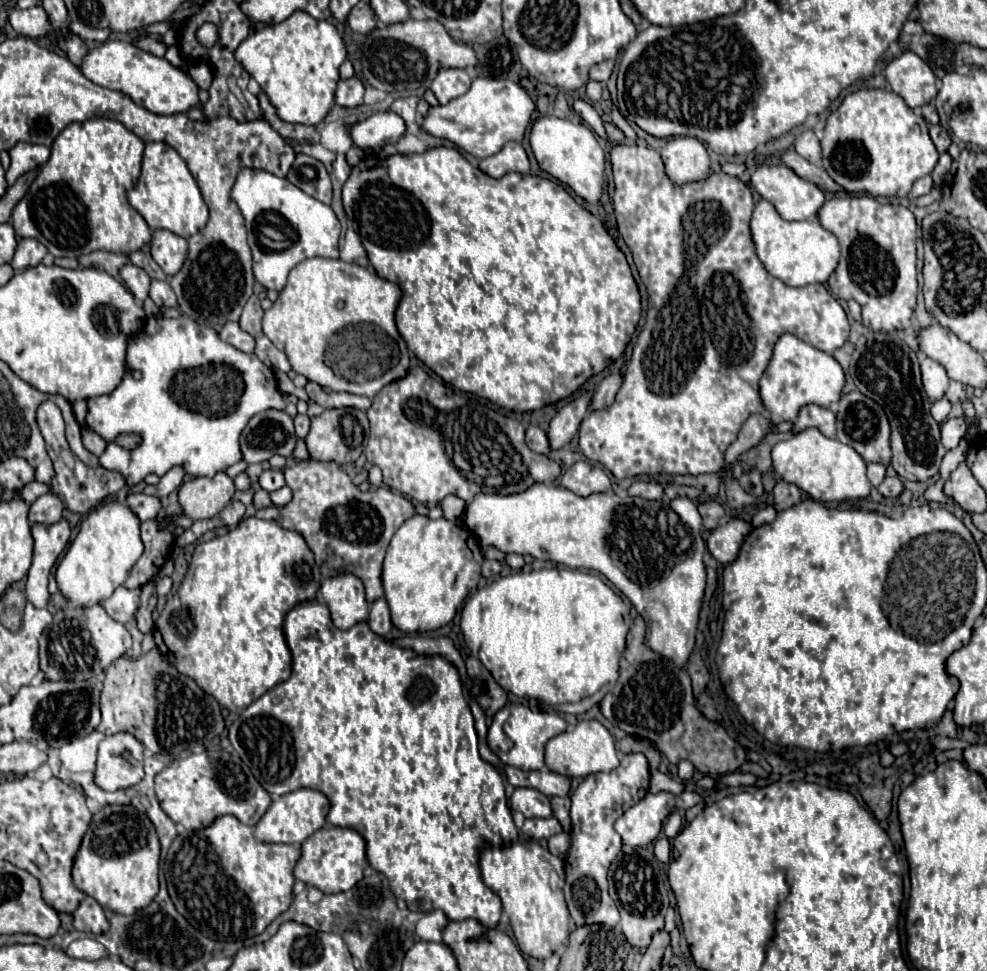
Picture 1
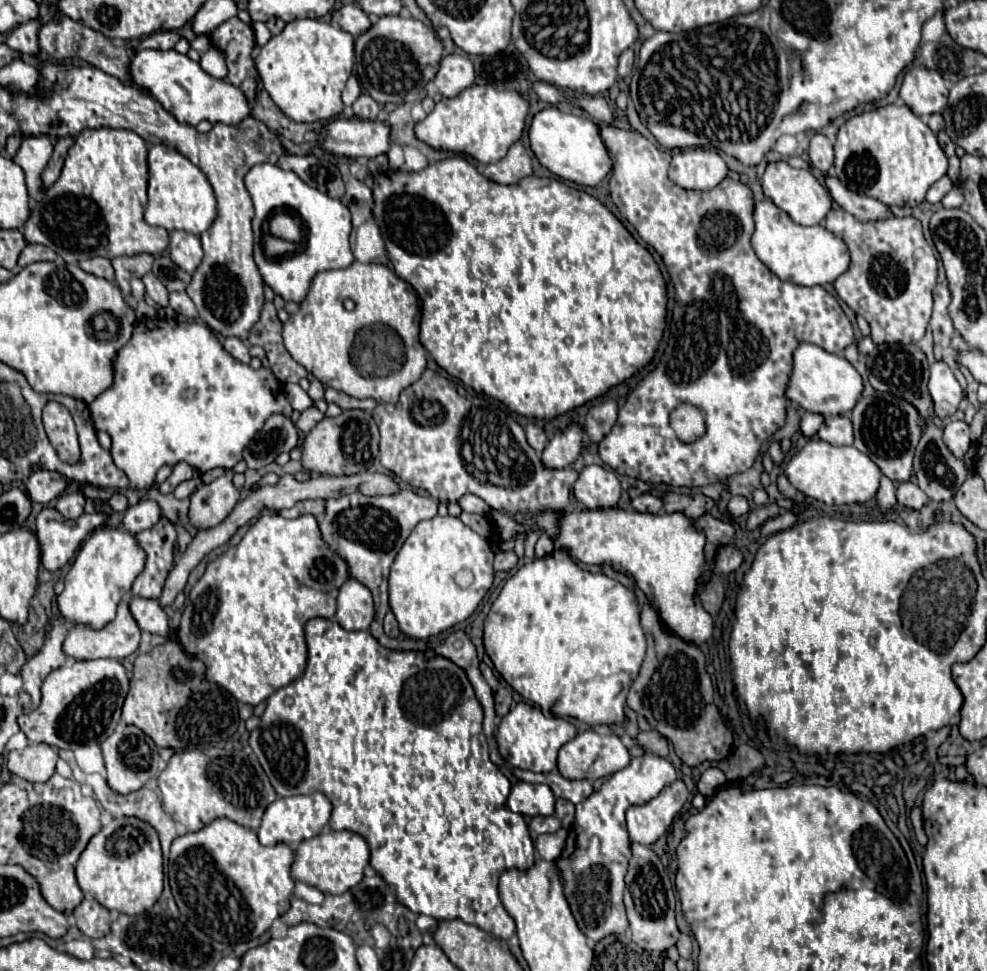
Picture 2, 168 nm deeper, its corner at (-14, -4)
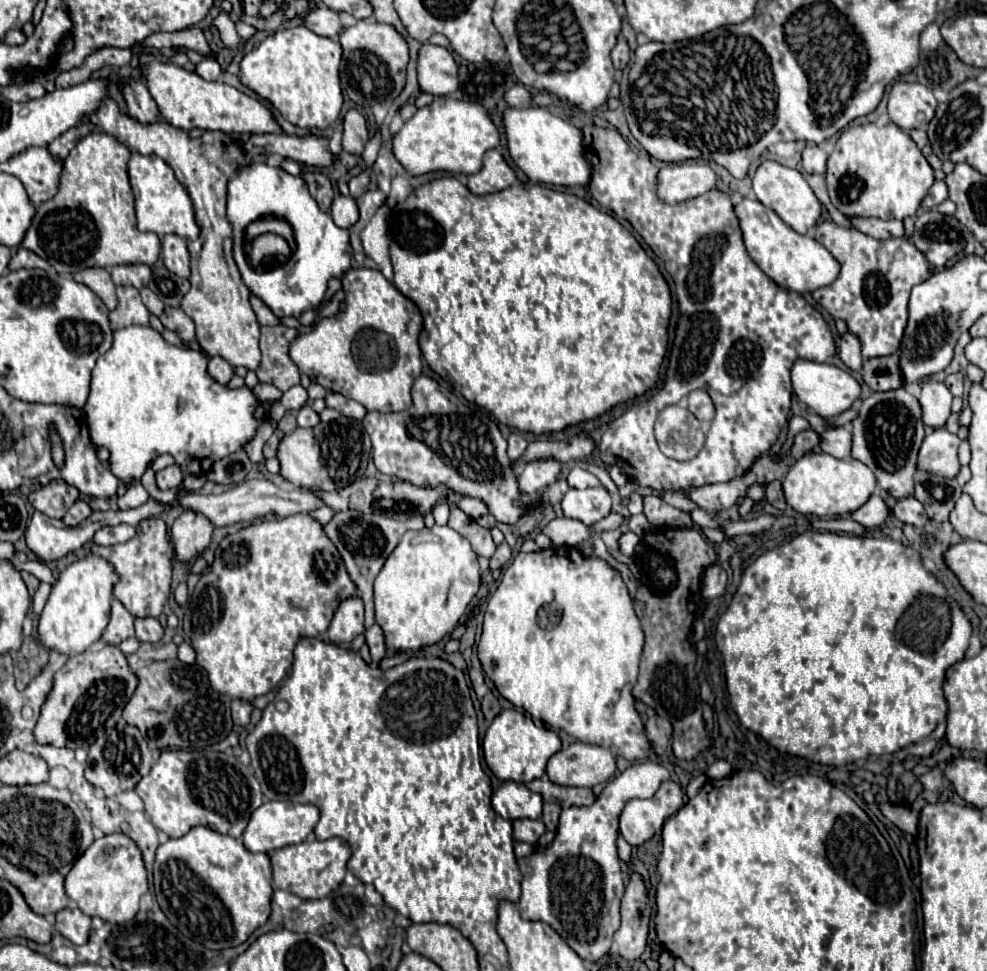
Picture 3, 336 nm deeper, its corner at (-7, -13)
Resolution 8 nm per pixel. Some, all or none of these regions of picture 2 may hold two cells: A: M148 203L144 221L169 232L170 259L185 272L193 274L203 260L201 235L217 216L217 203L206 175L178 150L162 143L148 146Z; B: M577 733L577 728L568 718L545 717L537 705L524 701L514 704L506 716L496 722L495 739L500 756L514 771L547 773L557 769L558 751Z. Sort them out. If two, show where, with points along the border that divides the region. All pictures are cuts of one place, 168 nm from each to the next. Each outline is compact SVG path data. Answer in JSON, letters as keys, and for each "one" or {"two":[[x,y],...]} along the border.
{"A":{"two":[[169,233],[174,229],[182,229],[198,236]]},"B":"one"}

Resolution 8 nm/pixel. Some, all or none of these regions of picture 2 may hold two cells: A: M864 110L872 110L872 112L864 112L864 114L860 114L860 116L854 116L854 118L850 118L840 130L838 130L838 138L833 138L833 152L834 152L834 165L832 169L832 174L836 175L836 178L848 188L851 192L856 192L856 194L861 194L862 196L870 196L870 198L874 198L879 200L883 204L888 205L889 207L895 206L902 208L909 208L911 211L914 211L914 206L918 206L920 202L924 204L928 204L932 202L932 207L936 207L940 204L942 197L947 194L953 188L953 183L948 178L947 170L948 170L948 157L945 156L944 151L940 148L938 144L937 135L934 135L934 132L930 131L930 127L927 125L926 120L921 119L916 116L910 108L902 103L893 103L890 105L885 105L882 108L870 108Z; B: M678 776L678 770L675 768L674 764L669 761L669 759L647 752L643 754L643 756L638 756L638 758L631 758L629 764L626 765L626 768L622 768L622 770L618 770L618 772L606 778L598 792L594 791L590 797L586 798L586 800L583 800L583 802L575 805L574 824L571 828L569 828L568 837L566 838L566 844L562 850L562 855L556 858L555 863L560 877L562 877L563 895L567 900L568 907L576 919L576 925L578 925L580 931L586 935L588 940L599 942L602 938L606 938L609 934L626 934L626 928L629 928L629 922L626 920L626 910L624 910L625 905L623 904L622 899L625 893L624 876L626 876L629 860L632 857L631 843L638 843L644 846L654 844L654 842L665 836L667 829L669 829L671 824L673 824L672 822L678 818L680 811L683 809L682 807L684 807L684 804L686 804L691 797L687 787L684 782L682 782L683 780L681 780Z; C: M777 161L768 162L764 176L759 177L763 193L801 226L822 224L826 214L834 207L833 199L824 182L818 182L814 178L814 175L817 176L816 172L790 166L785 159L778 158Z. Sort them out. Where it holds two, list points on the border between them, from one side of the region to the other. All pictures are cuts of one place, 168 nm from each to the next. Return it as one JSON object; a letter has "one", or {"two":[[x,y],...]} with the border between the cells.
{"A":{"two":[[946,175],[942,175],[927,190],[924,196],[926,203]]},"B":{"two":[[678,778],[655,796],[633,804],[625,812],[631,842]]},"C":"one"}

